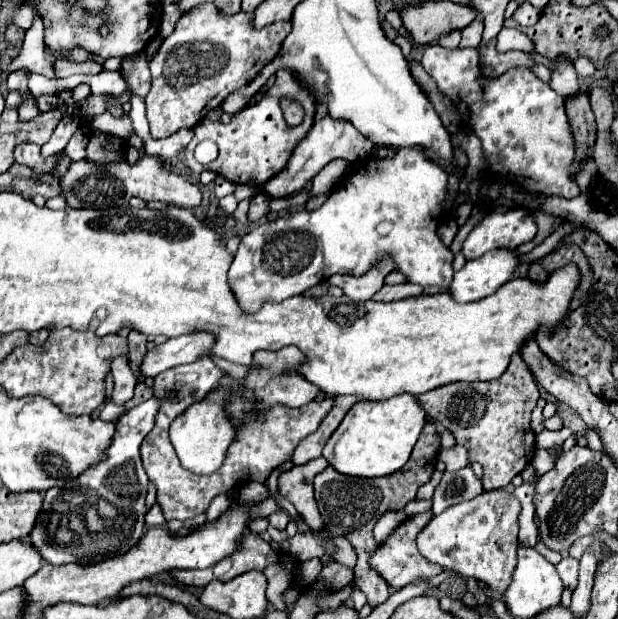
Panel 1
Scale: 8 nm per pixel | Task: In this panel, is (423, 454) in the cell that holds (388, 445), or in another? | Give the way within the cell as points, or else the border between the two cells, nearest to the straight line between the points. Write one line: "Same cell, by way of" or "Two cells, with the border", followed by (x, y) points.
Two cells, with the border (366, 478), (389, 476), (394, 472), (400, 471), (400, 468), (403, 468), (404, 464), (408, 463), (416, 442), (420, 439), (427, 422)

